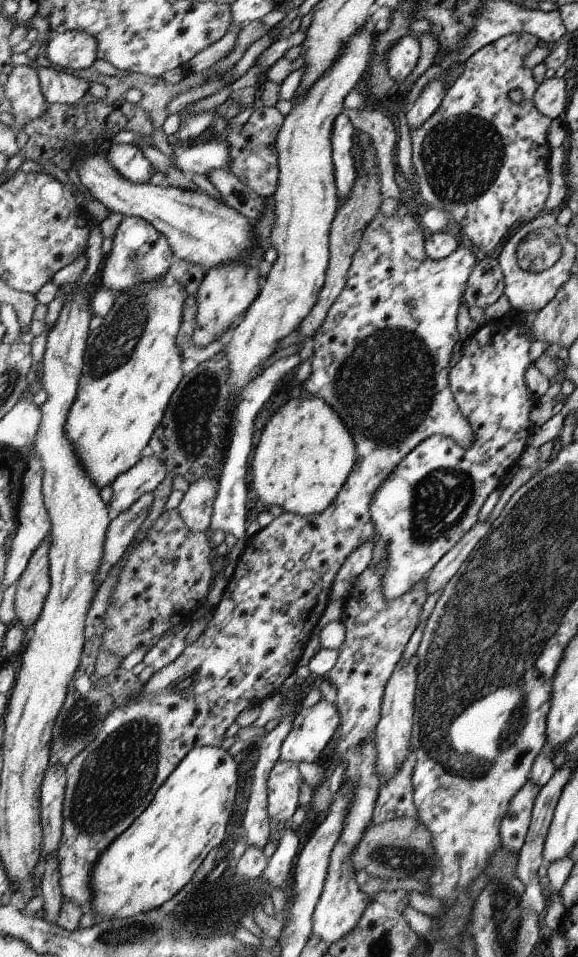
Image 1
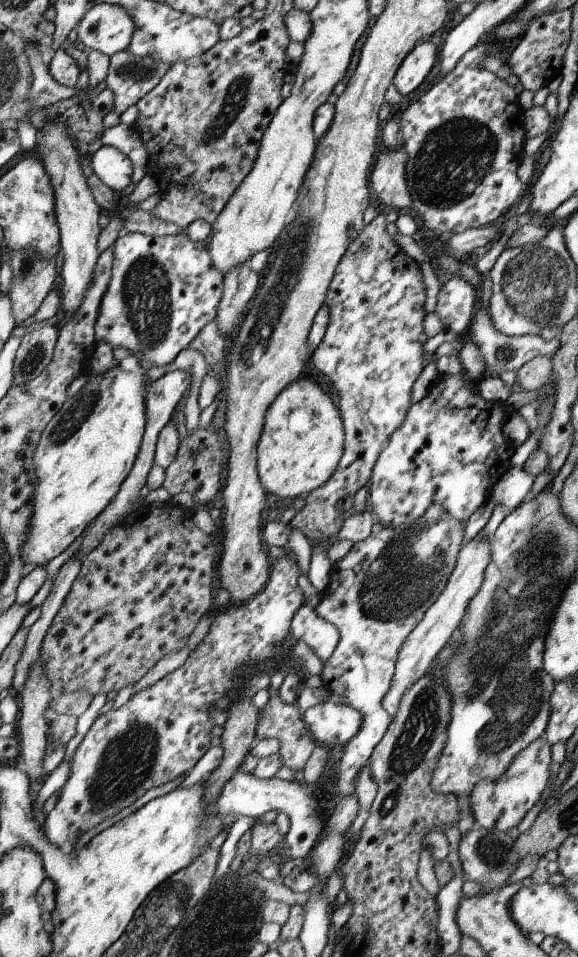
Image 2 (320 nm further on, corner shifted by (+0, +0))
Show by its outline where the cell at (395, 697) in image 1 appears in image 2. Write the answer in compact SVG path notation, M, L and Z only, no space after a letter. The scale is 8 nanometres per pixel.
M479 533L473 540L462 548L461 557L457 563L457 569L453 573L453 577L446 584L445 591L442 592L441 597L433 604L428 611L428 614L418 624L417 628L413 629L413 633L409 639L402 642L398 658L396 658L396 665L394 668L394 675L390 682L390 689L382 700L382 706L390 717L396 716L400 700L404 696L404 692L416 684L422 676L426 676L430 664L436 660L438 652L448 644L448 640L456 635L456 631L462 618L466 613L466 606L468 602L476 596L476 592L480 590L482 580L484 580L484 570L490 564L490 541L489 538L484 538L482 533Z

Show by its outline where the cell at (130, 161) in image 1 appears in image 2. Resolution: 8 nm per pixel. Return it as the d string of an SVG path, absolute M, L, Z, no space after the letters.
M102 146L92 158L92 170L112 191L122 191L132 182L130 158L114 146Z

